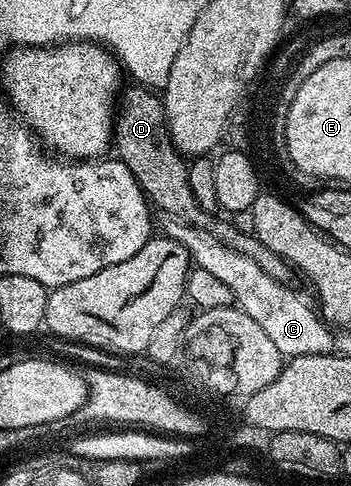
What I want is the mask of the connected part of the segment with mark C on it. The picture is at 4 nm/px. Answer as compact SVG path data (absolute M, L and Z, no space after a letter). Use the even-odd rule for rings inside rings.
M169 219L166 224L165 235L186 247L197 269L213 273L230 288L237 307L262 328L284 358L329 354L335 349L333 331L319 313L313 307L311 309L287 283L278 281L259 268L252 257L234 252L208 230L186 225L176 219Z

